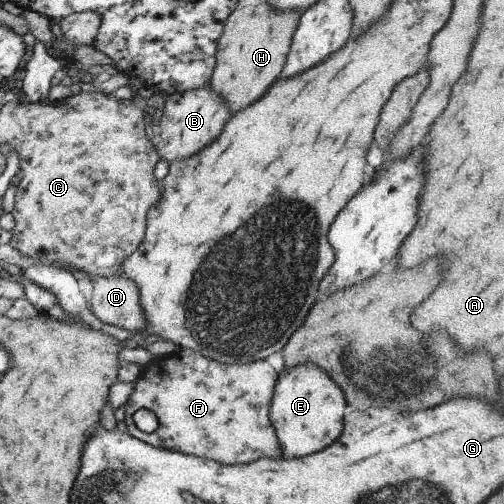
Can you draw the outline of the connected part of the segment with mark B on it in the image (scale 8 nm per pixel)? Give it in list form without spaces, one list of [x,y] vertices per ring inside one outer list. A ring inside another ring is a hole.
[[[207,85],[181,94],[167,95],[161,114],[161,118],[156,122],[158,134],[154,139],[154,149],[159,159],[171,164],[175,160],[183,160],[197,154],[197,151],[205,148],[213,138],[217,138],[230,113],[229,106],[225,106],[221,96],[215,94]]]

